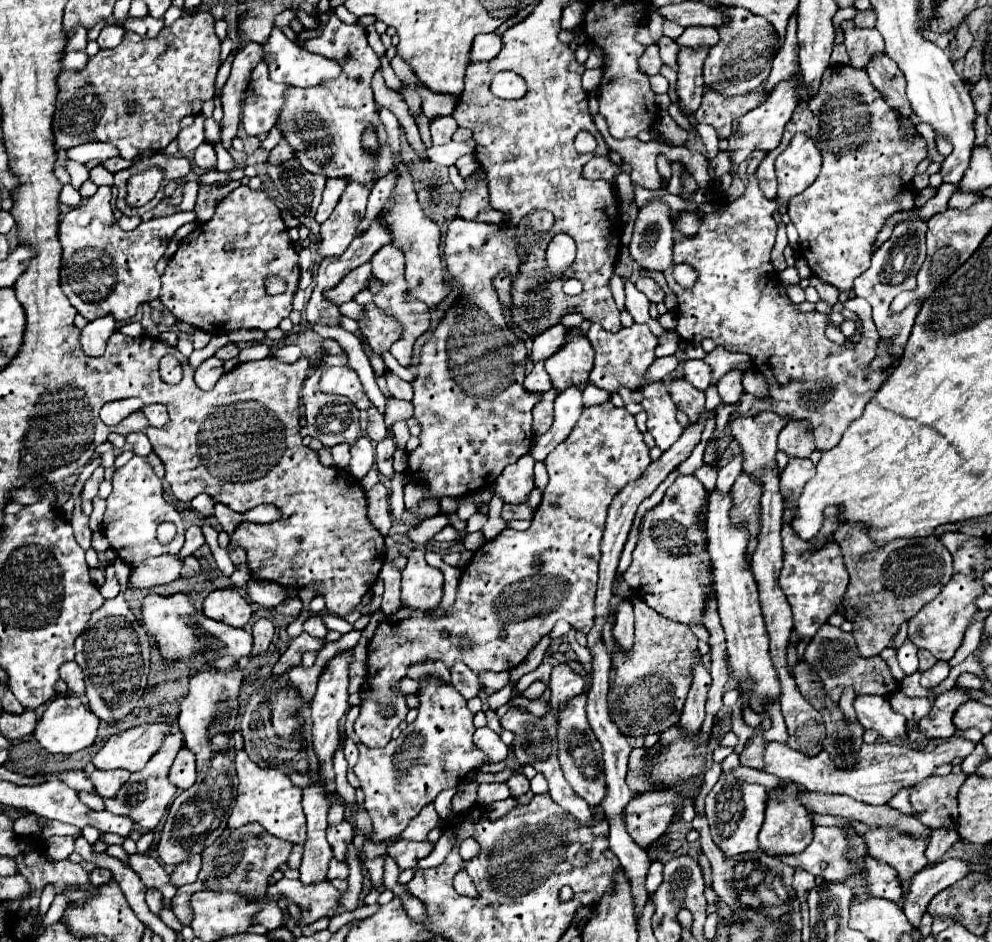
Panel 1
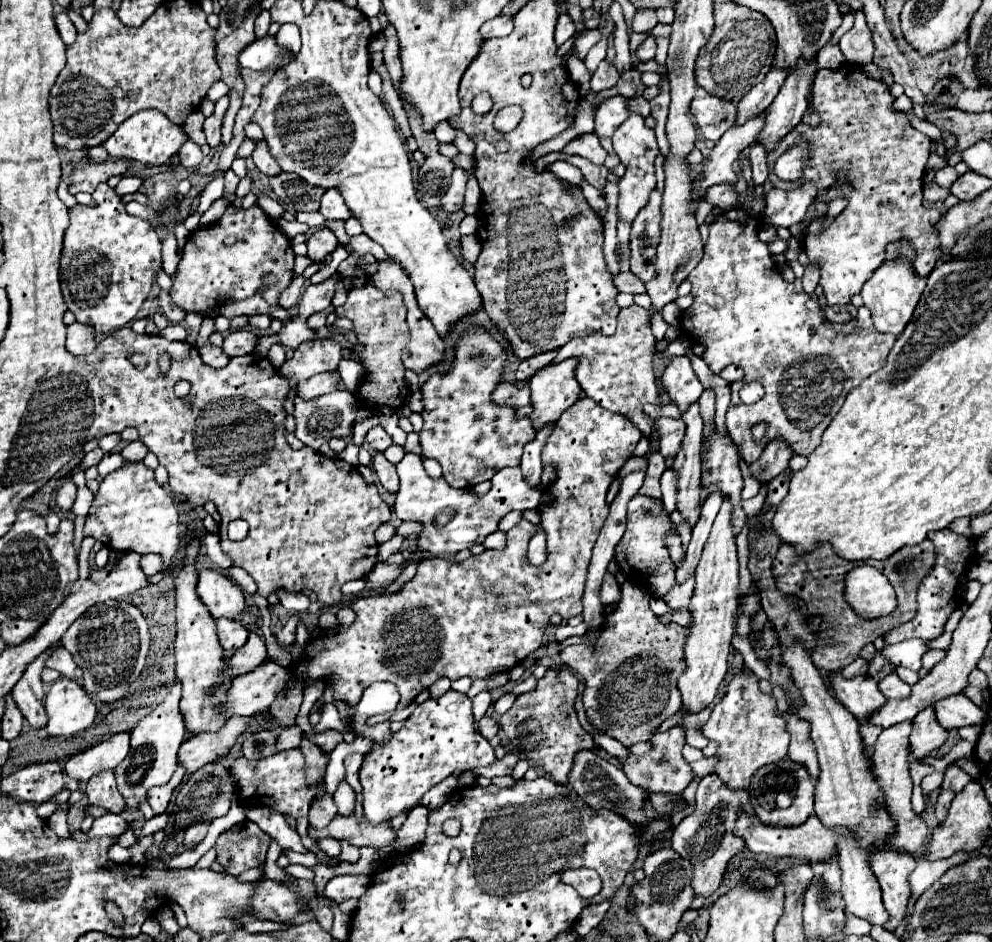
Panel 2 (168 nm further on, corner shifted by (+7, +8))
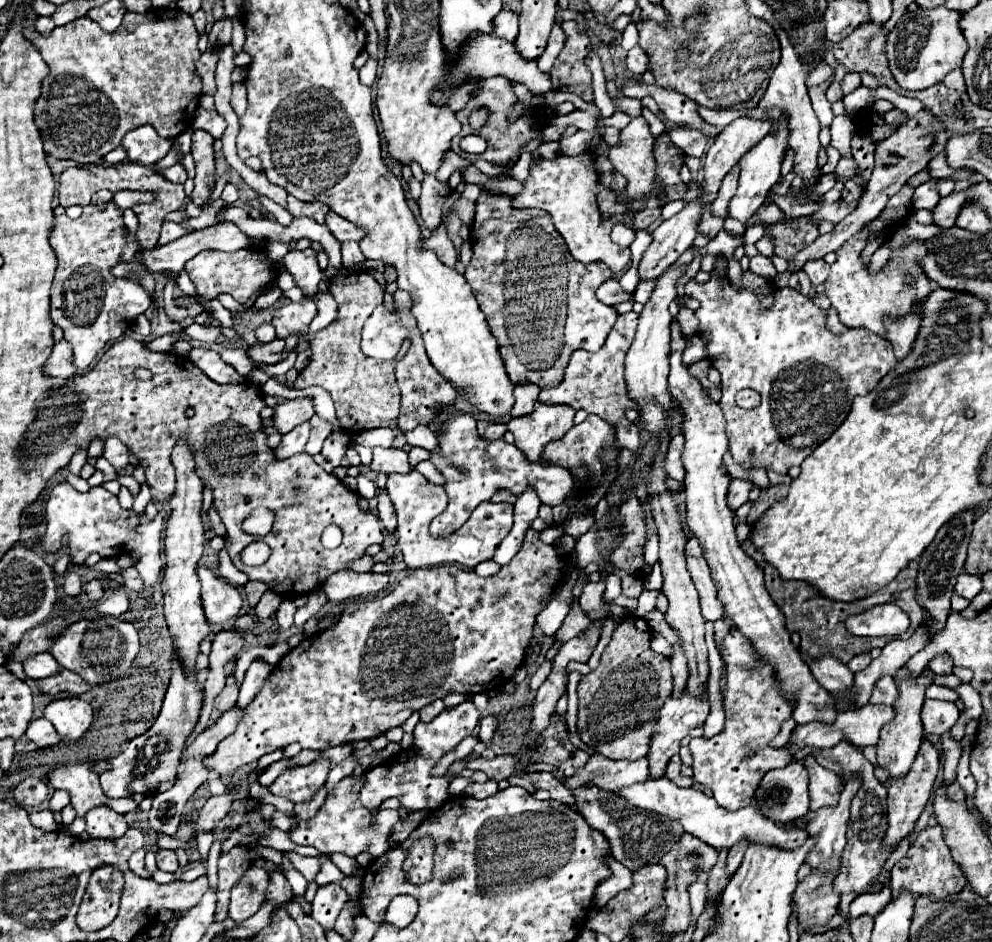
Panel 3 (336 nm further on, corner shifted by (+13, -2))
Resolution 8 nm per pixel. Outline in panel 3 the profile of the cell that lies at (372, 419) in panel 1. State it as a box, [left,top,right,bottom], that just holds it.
[369,447,411,473]

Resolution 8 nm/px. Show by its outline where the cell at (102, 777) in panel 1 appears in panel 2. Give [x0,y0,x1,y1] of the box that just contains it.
[85,771,125,815]

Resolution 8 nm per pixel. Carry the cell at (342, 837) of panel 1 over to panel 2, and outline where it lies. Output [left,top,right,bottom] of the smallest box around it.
[309,791,337,829]

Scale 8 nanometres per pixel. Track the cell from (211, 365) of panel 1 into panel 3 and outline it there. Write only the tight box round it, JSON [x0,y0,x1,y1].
[189,347,237,383]

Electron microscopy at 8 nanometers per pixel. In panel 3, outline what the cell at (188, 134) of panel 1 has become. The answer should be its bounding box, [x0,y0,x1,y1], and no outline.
[121,127,171,165]

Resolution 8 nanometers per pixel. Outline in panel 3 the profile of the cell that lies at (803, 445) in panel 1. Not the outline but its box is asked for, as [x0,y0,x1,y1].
[727,479,753,507]

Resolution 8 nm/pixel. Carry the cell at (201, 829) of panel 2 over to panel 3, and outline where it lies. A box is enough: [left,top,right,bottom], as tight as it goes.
[195,785,237,831]

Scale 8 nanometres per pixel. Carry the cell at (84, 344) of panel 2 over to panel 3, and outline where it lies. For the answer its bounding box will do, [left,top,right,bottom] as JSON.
[45,339,77,379]

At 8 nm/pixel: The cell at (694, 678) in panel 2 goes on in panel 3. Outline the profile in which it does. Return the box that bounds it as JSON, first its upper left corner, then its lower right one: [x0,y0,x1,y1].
[647,685,709,779]

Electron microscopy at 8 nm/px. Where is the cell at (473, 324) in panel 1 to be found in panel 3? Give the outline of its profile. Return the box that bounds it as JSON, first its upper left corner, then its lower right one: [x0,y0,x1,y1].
[429,415,575,537]

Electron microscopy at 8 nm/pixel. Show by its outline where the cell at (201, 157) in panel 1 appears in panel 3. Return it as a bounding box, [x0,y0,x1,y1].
[155,163,187,183]

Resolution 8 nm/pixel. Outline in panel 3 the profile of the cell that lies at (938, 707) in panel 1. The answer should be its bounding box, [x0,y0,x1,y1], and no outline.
[885,739,941,847]

